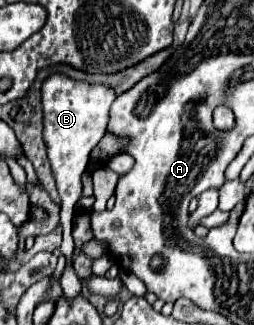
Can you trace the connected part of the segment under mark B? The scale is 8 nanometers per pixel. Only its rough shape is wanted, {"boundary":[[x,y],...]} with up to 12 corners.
{"boundary":[[53,72],[41,84],[43,140],[61,198],[63,296],[81,174],[117,98],[107,84]]}

